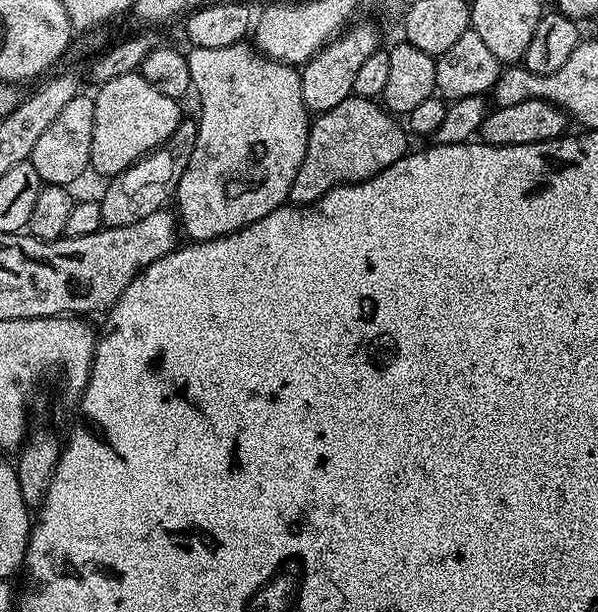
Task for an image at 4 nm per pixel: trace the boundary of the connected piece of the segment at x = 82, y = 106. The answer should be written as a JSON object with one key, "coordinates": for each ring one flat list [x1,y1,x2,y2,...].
{"coordinates":[[81,92,76,95,62,112,54,119,54,124,42,132,38,144,34,144,34,152,30,161,34,164,34,172,38,172,41,183,50,186,71,187,84,173,90,170,90,144,94,136,94,104,95,97]]}

